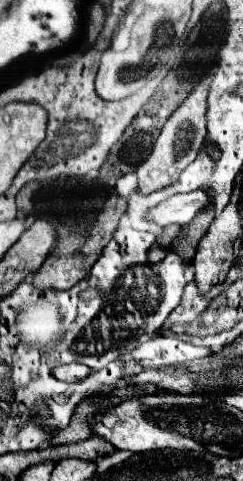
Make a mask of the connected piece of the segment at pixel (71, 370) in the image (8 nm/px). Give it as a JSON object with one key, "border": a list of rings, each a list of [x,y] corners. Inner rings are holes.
{"border":[[[65,364],[53,370],[53,376],[63,382],[81,382],[91,374],[91,368],[85,364]]]}

